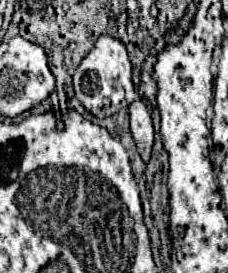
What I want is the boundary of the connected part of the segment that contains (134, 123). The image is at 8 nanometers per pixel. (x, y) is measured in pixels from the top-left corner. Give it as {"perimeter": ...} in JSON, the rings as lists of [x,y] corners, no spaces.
{"perimeter":[[[136,99],[130,105],[130,130],[140,156],[145,164],[150,160],[154,143],[154,127],[146,105]]]}

